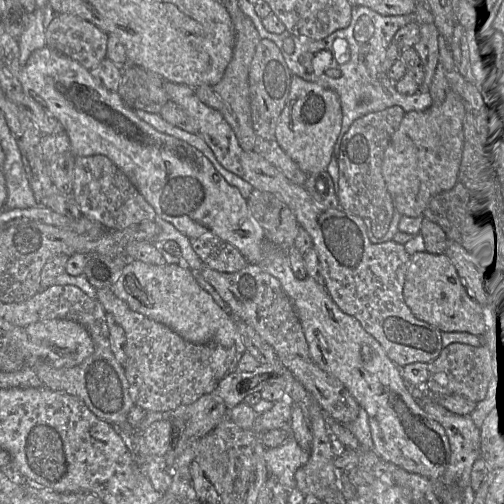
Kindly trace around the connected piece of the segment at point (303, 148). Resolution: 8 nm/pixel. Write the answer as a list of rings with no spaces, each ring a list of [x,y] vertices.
[[[292,75],[290,92],[275,129],[276,141],[306,174],[326,170],[341,121],[341,103],[336,92]]]

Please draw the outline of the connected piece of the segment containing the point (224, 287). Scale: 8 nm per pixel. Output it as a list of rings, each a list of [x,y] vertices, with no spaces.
[[[204,264],[200,274],[228,305],[229,313],[251,326],[278,356],[311,359],[299,318],[278,279],[263,271],[257,264],[247,264],[235,273],[219,272]]]

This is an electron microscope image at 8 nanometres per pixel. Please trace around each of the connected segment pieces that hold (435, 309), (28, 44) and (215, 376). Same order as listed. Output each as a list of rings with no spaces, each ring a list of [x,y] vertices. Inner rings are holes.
[[[427,250],[409,254],[403,276],[402,296],[404,303],[419,319],[446,331],[467,331],[481,336],[486,332],[485,304],[464,287],[445,254]]]
[[[38,6],[30,15],[30,22],[21,36],[17,39],[19,46],[19,64],[22,68],[30,55],[38,49],[46,46],[46,32],[44,28],[45,8]]]
[[[111,288],[99,289],[97,293],[106,313],[112,314],[125,331],[127,359],[123,369],[135,406],[147,412],[170,414],[214,392],[218,382],[234,369],[234,350],[216,343],[188,342],[169,327],[133,311]]]

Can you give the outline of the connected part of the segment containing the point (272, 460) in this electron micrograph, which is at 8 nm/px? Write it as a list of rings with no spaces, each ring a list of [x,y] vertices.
[[[291,436],[280,446],[266,449],[268,476],[275,477],[289,492],[296,487],[294,479],[296,470],[305,465],[309,458],[310,452],[302,449]]]

